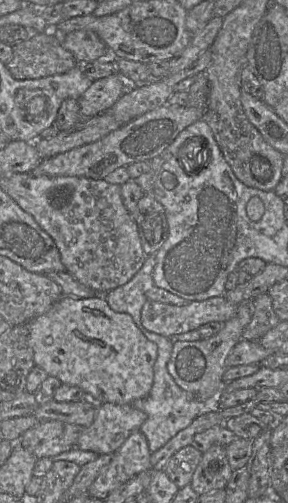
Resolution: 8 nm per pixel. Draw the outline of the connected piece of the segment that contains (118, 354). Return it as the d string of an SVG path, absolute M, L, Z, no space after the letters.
M63 295L46 313L26 324L35 365L50 376L57 377L63 384L79 387L97 405L132 404L149 394L154 381L157 345L143 334L129 314L114 311L105 296L76 298Z

